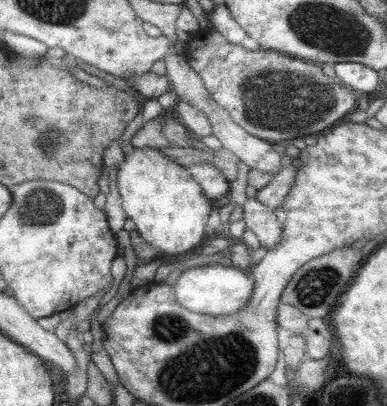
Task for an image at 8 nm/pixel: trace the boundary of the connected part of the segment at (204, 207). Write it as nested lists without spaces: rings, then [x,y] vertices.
[[[134,148],[132,153],[125,155],[119,163],[117,186],[123,206],[129,220],[135,223],[136,231],[161,255],[180,255],[198,251],[206,242],[209,234],[208,216],[212,209],[211,199],[204,193],[200,184],[192,177],[187,167],[176,163],[176,160],[166,157],[160,148]]]

